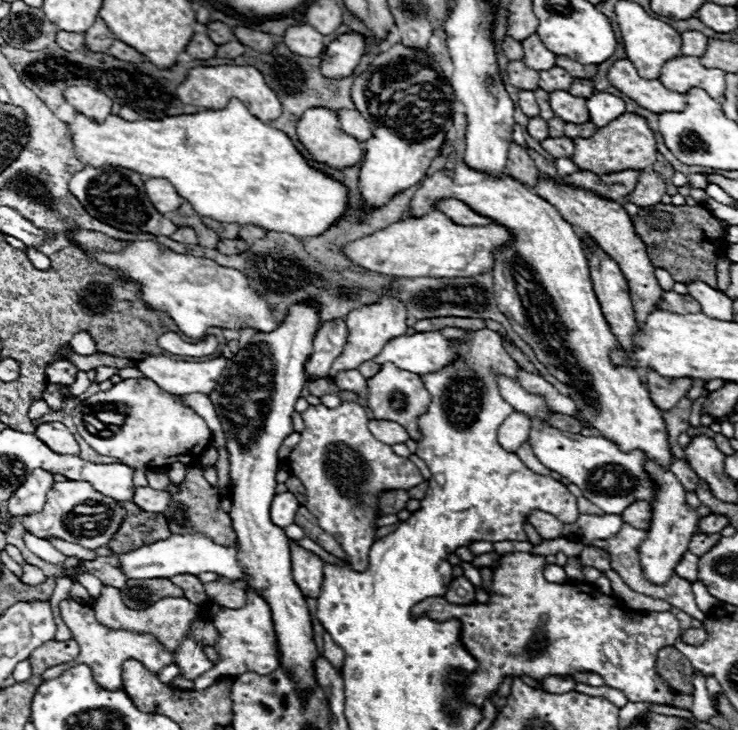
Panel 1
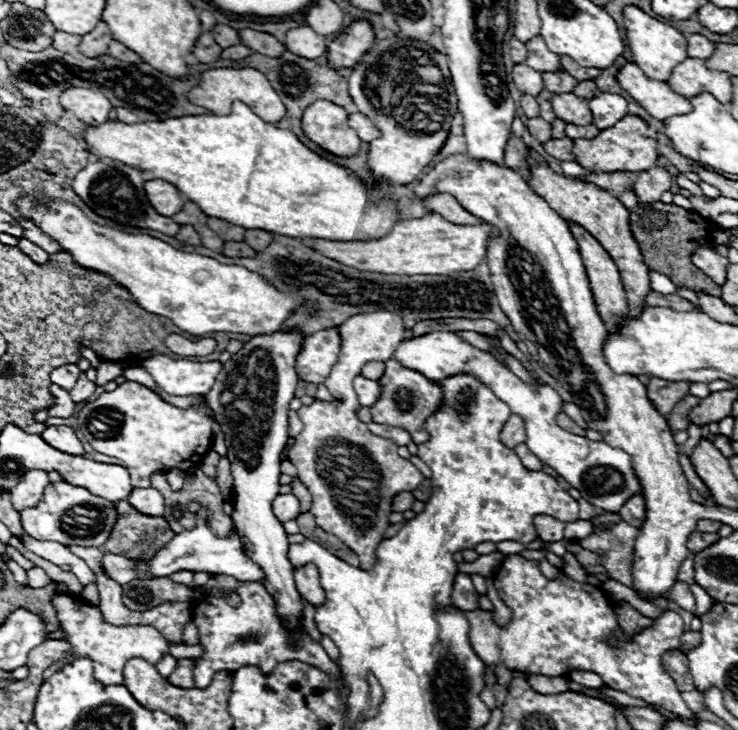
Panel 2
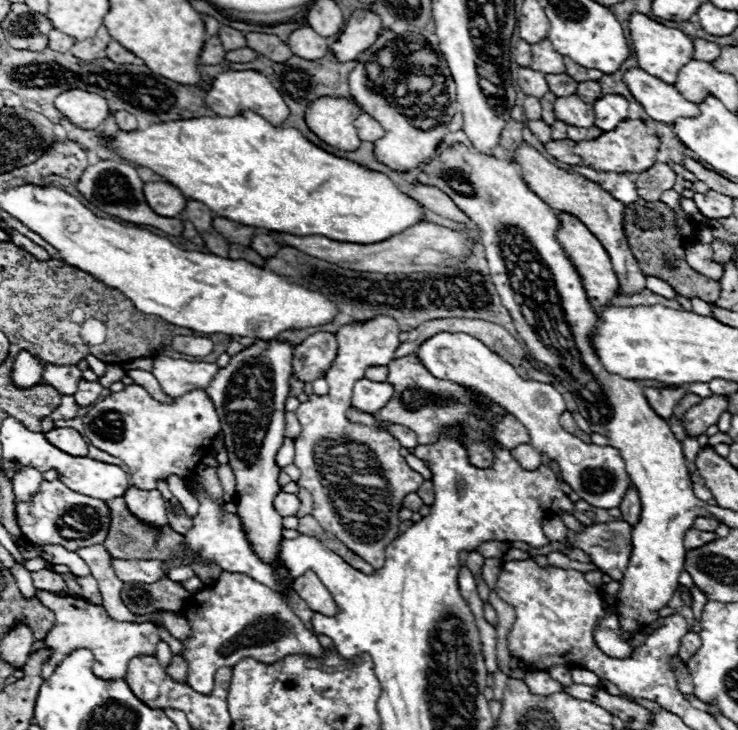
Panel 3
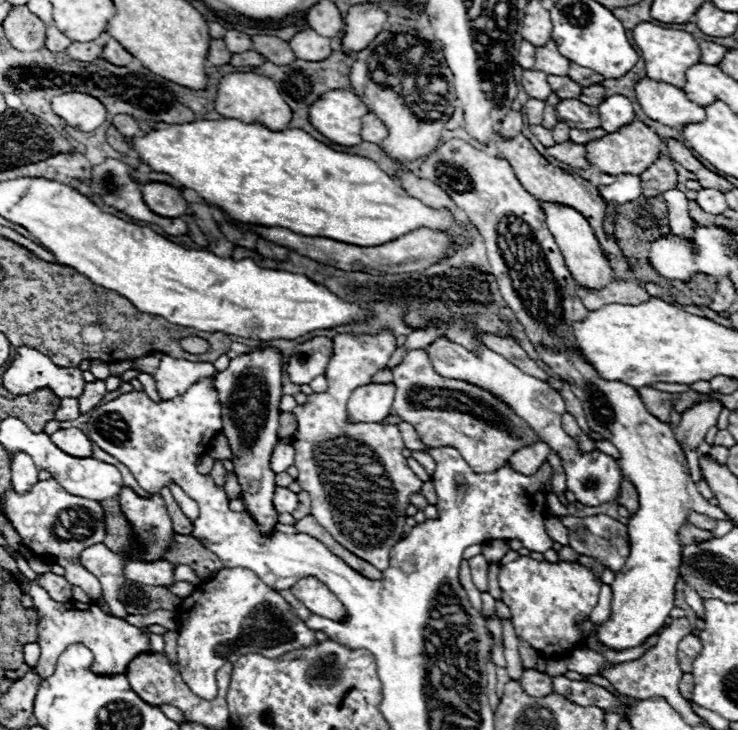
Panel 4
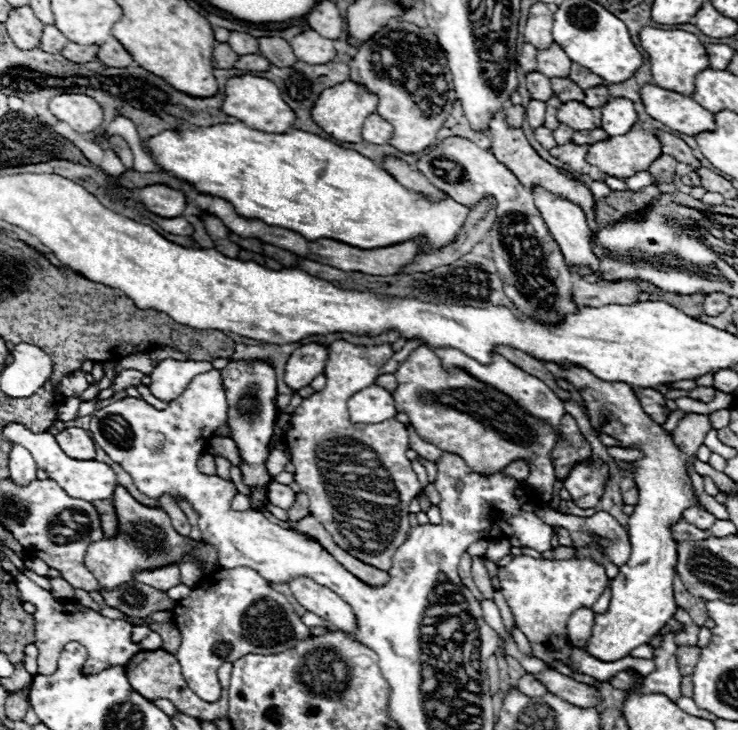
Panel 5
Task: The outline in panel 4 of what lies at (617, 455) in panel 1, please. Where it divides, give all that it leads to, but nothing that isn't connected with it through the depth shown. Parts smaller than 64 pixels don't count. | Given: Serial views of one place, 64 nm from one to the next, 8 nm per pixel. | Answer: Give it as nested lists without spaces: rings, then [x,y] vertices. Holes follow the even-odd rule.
[[[440,336],[432,344],[426,346],[426,354],[430,356],[430,364],[440,376],[476,384],[478,388],[486,388],[488,392],[494,392],[494,396],[498,396],[498,400],[502,400],[504,404],[510,404],[510,408],[514,408],[514,412],[518,412],[518,416],[522,416],[522,420],[526,420],[526,424],[530,424],[530,428],[538,432],[538,438],[544,444],[548,444],[554,454],[558,454],[558,458],[562,460],[564,474],[566,474],[566,488],[574,492],[578,502],[586,506],[600,506],[600,504],[616,500],[616,496],[620,494],[620,484],[622,484],[622,470],[618,466],[618,460],[600,450],[582,452],[578,448],[578,442],[570,438],[562,430],[562,424],[560,424],[560,418],[566,412],[564,400],[544,380],[526,376],[514,364],[510,364],[504,356],[488,350],[482,344],[476,352],[470,352],[462,348],[460,344],[454,344],[452,340],[446,340],[444,336]]]

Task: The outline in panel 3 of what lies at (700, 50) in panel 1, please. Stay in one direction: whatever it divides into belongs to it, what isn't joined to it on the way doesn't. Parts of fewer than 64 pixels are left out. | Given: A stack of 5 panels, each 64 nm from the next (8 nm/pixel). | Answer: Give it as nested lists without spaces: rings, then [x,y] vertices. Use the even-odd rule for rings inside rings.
[[[692,38],[694,44],[694,58],[696,60],[704,60],[704,62],[712,62],[718,54],[720,54],[720,46],[702,38]]]

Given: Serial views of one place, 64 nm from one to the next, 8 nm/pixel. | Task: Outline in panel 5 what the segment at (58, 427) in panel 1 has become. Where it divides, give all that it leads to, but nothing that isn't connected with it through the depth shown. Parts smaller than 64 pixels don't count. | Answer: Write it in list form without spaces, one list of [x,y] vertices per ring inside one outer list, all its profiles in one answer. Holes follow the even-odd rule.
[[[66,428],[60,434],[56,434],[58,446],[74,460],[94,460],[94,440],[90,434],[82,428]]]

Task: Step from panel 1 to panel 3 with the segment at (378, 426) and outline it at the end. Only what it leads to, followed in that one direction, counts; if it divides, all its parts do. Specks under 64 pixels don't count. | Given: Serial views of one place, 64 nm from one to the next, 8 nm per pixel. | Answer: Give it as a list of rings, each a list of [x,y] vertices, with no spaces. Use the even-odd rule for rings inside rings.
[[[392,424],[392,426],[386,426],[384,430],[388,430],[390,434],[394,434],[394,438],[396,438],[404,448],[416,448],[416,446],[418,446],[418,442],[416,442],[416,434],[410,432],[410,430],[404,428],[404,426]]]

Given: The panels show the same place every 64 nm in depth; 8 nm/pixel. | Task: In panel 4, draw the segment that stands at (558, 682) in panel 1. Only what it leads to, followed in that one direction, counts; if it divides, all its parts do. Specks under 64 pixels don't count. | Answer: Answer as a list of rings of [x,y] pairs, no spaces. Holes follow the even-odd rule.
[[[528,668],[522,678],[520,678],[520,684],[524,688],[526,694],[530,696],[536,696],[536,698],[542,698],[542,696],[548,696],[552,694],[552,678],[546,674],[546,672],[538,672],[534,668]]]

